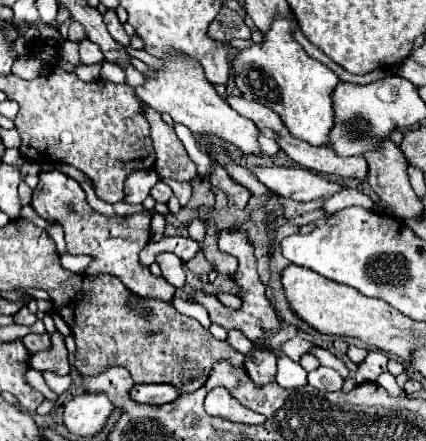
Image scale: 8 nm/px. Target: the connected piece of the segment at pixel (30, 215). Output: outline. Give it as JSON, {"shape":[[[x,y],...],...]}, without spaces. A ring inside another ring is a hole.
{"shape":[[[22,206],[22,210],[20,210],[20,218],[24,218],[24,220],[28,220],[28,222],[34,222],[34,224],[38,224],[38,226],[42,226],[42,228],[46,228],[46,226],[50,226],[52,222],[46,222],[46,220],[42,220],[30,206]]]}

